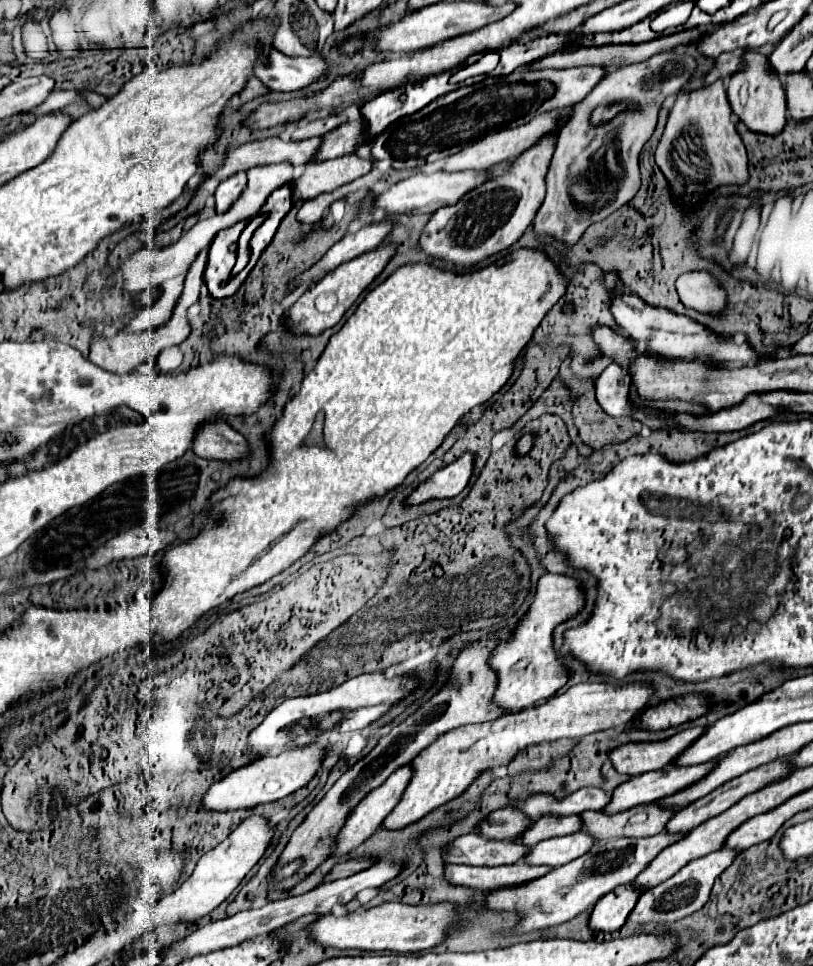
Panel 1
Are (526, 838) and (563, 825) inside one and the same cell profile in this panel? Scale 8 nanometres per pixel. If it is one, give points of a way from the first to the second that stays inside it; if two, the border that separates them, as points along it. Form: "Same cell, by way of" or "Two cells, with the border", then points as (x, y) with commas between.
Same cell, by way of (544, 830)

